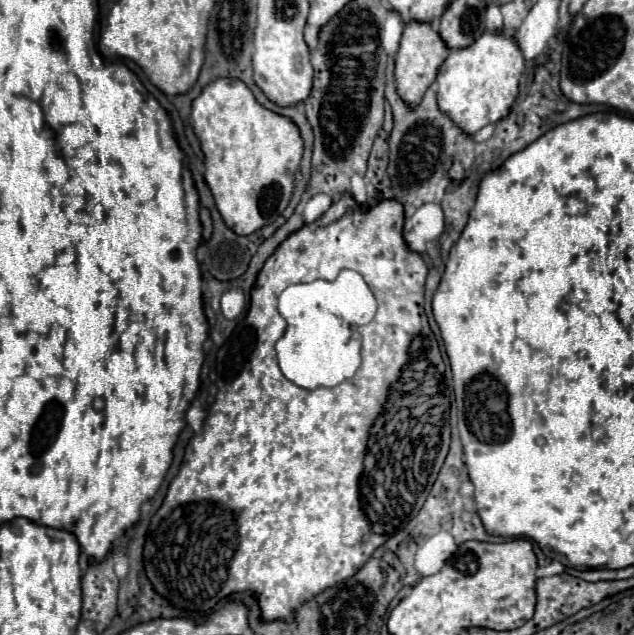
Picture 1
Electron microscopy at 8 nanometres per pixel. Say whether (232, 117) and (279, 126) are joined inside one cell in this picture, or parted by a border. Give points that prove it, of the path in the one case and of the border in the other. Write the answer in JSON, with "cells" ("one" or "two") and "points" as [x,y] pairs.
{"cells":"one","points":[[256,120]]}

